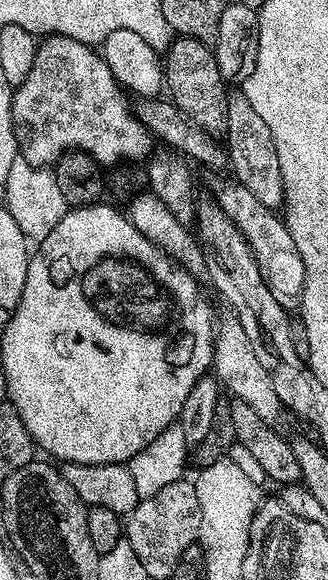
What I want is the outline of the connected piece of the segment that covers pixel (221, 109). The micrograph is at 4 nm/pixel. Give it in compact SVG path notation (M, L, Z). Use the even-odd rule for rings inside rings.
M176 36L165 50L165 89L170 100L207 133L219 135L227 127L227 98L229 86L217 67L214 48L195 37Z

